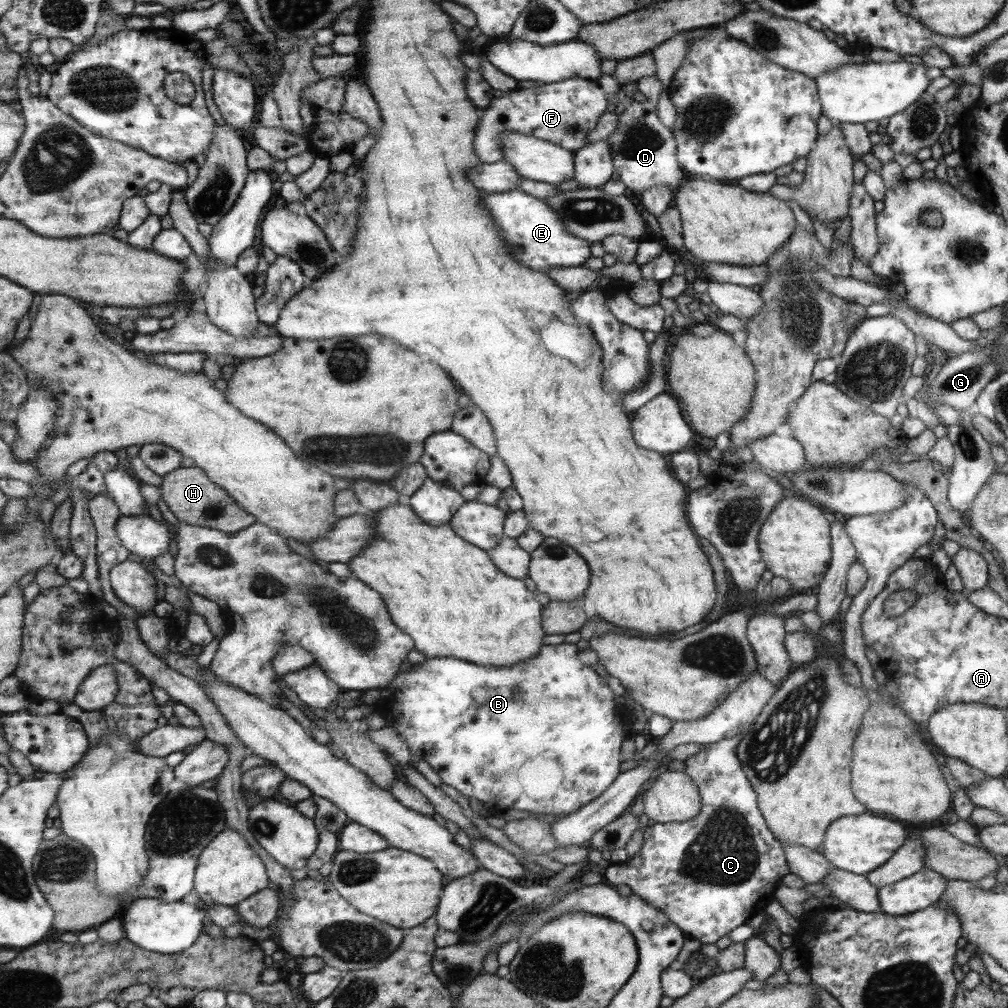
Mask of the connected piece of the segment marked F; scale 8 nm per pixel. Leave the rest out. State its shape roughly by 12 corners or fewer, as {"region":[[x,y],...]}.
{"region":[[580,77],[495,90],[474,139],[502,161],[505,131],[576,152],[608,99]]}

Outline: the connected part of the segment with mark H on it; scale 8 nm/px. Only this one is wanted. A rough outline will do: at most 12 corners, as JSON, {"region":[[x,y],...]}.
{"region":[[203,469],[163,476],[161,498],[180,521],[233,533],[257,517]]}

